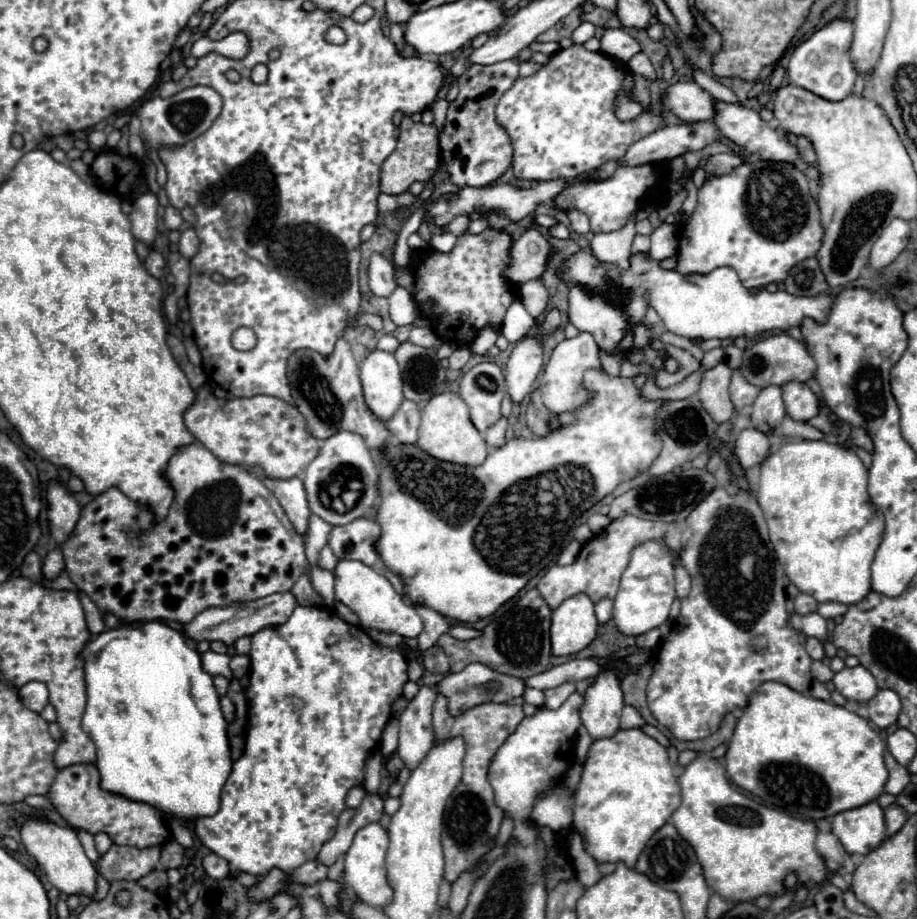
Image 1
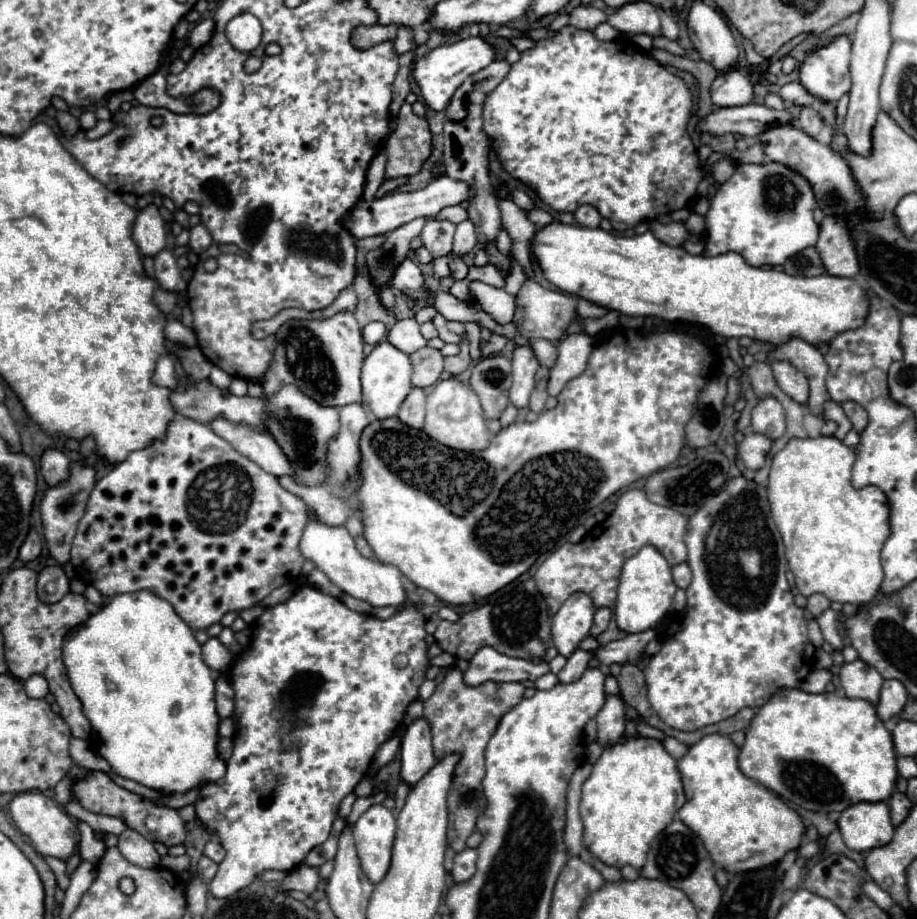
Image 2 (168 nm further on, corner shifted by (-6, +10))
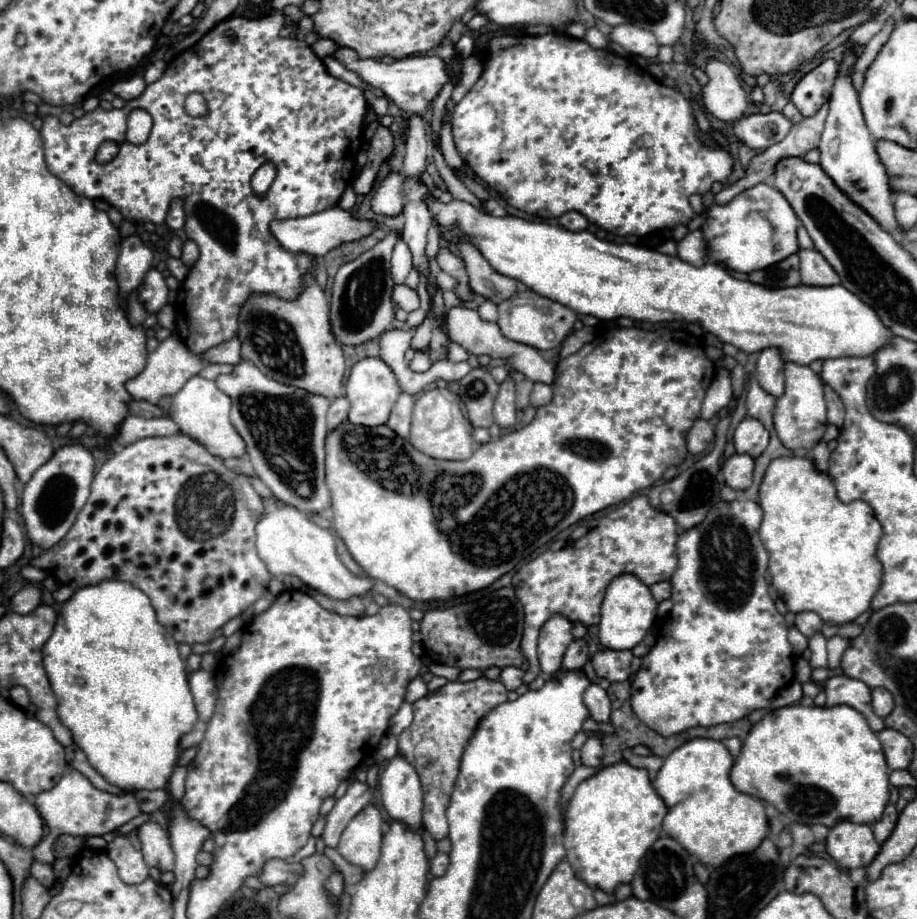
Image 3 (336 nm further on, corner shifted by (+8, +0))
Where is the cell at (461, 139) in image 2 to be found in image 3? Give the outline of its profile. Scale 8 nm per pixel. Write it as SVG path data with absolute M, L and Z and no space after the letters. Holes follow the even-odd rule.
M460 240L458 248L462 252L462 260L470 276L470 288L474 290L476 296L500 304L516 294L516 280L492 270L490 264L484 260L484 256L470 242Z

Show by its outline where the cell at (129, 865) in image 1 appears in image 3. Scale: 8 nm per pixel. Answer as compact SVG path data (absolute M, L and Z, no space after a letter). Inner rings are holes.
M116 836L108 844L108 856L116 864L124 884L140 884L148 878L148 866L142 858L142 852L136 850L126 836Z

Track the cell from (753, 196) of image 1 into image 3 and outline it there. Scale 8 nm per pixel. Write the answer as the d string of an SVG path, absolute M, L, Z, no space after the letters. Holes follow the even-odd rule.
M762 182L740 192L726 206L714 204L708 210L708 218L702 226L702 232L708 242L708 252L716 262L734 272L750 274L754 270L768 268L788 258L790 254L796 254L796 228L798 218L788 200L784 200L780 190Z

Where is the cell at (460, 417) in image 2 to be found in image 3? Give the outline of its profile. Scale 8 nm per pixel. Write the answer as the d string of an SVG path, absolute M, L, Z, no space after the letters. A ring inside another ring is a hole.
M446 388L426 390L422 396L418 396L414 404L412 430L408 440L416 450L440 460L468 460L468 456L472 456L474 452L472 430L460 410L456 396Z

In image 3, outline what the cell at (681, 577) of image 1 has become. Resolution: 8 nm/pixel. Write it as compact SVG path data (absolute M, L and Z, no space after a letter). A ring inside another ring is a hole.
M658 582L658 584L652 584L650 590L652 590L652 596L656 598L656 602L662 602L662 600L670 598L670 582Z

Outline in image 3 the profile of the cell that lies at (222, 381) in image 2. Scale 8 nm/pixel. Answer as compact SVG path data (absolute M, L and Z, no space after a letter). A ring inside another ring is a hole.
M202 376L190 378L182 390L178 390L172 396L164 396L158 406L172 418L180 428L184 428L184 434L198 440L202 446L208 448L218 458L240 458L246 454L244 440L240 440L240 434L232 428L232 422L228 418L230 414L230 400L224 396L224 392L218 390L218 386L212 380L206 380Z

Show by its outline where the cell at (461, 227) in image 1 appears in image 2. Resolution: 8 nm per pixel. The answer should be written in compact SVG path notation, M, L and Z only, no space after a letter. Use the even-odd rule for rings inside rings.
M464 220L462 224L456 226L456 236L454 236L454 248L452 248L452 252L454 252L456 256L464 256L464 254L468 254L474 246L476 246L474 224L472 224L470 220Z

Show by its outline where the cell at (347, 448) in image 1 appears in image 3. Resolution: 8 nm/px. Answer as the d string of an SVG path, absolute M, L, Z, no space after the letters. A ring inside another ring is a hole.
M338 396L332 400L332 404L328 408L328 428L330 430L340 426L348 418L348 408L350 408L350 404L348 404L346 396Z

